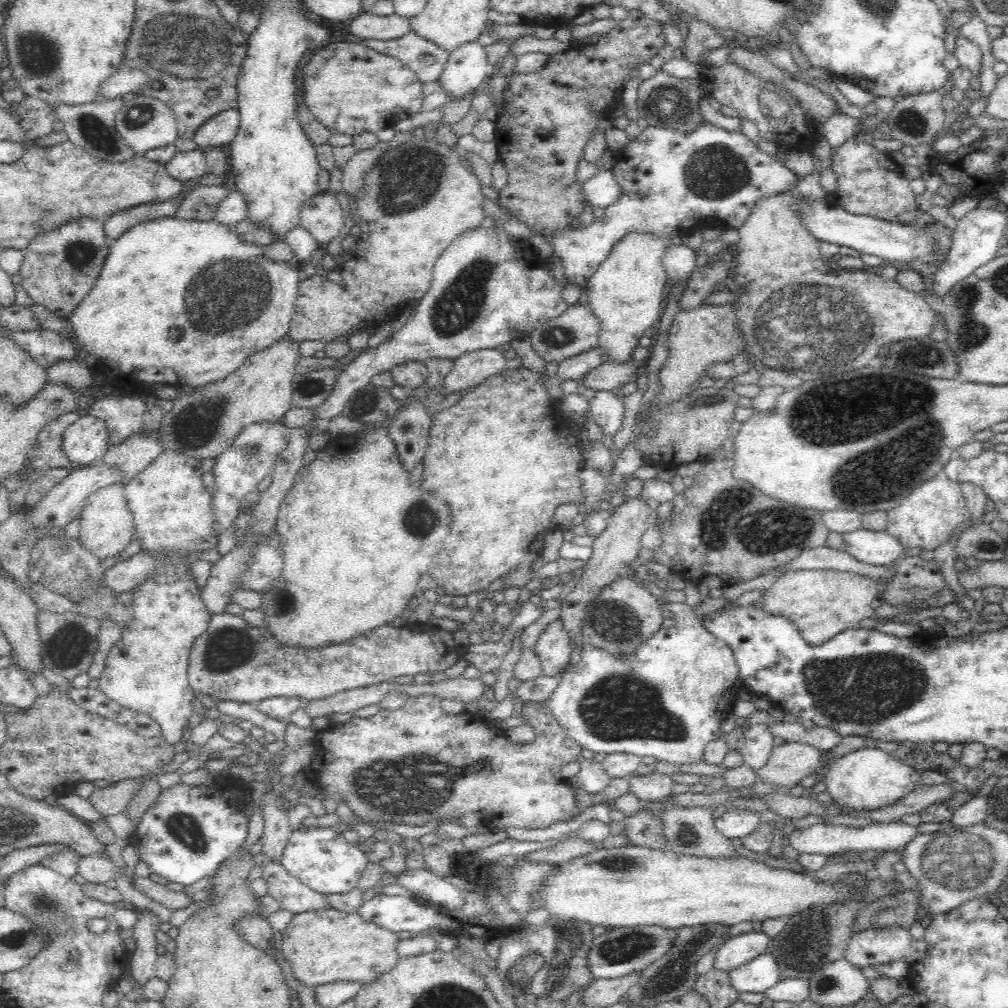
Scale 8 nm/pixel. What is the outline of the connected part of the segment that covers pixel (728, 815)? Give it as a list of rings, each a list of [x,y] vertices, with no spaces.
[[[732,807],[715,819],[715,827],[726,838],[744,838],[761,822],[762,812],[752,812],[745,808]]]

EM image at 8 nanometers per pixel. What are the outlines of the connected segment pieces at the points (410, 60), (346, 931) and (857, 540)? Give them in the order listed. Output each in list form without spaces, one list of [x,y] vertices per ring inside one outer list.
[[[410,30],[401,38],[392,40],[365,39],[362,44],[381,54],[396,58],[418,75],[418,80],[428,83],[440,79],[449,53],[440,46],[420,37]]]
[[[322,907],[304,911],[293,916],[290,924],[278,935],[278,950],[288,960],[296,978],[307,987],[320,986],[331,982],[348,981],[370,984],[381,974],[392,970],[398,959],[398,933],[364,920],[360,913],[347,913],[335,908]]]
[[[860,528],[855,532],[842,534],[842,550],[859,562],[872,566],[890,565],[903,555],[900,540],[885,531]]]

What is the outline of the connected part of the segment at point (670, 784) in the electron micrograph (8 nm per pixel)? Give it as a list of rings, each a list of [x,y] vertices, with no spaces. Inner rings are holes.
[[[657,770],[647,775],[633,775],[628,779],[629,791],[638,796],[642,802],[660,801],[674,794],[675,781],[672,780],[672,775],[659,773]]]

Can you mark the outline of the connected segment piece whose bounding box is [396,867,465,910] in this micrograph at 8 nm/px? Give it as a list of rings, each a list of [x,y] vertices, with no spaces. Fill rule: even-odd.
[[[406,867],[398,874],[396,882],[435,906],[452,910],[465,903],[465,893],[428,869],[410,870]]]

